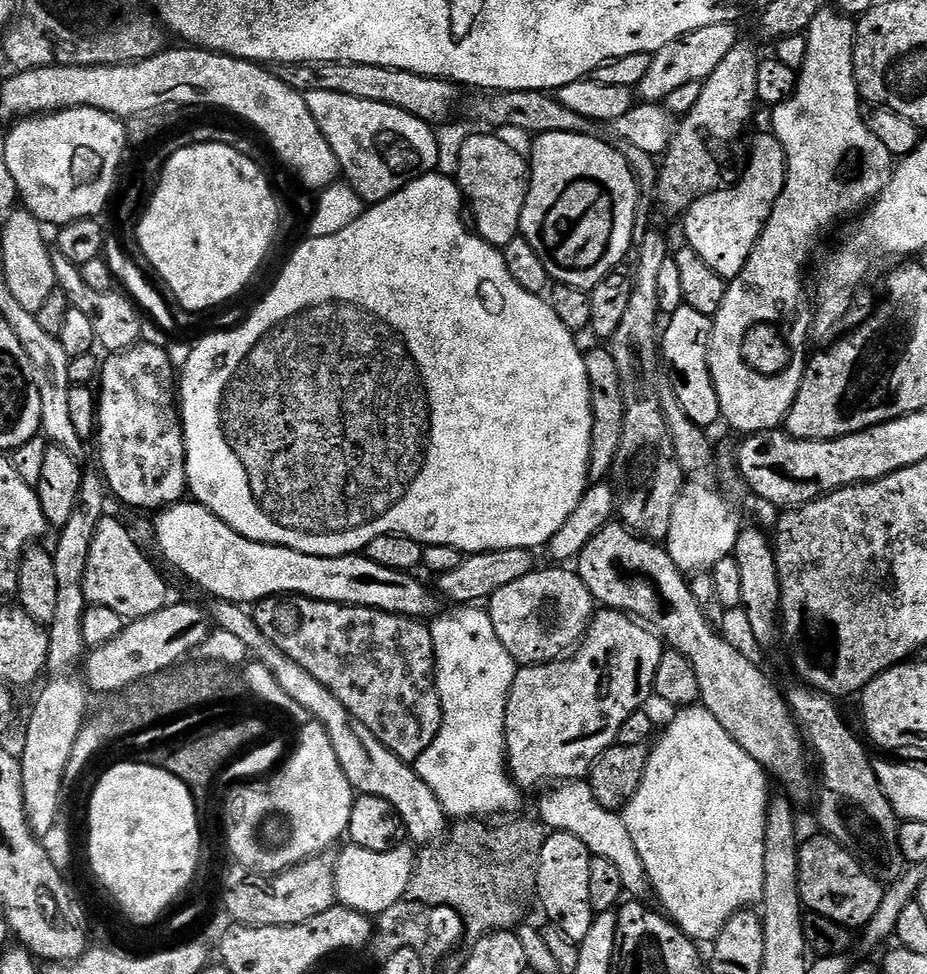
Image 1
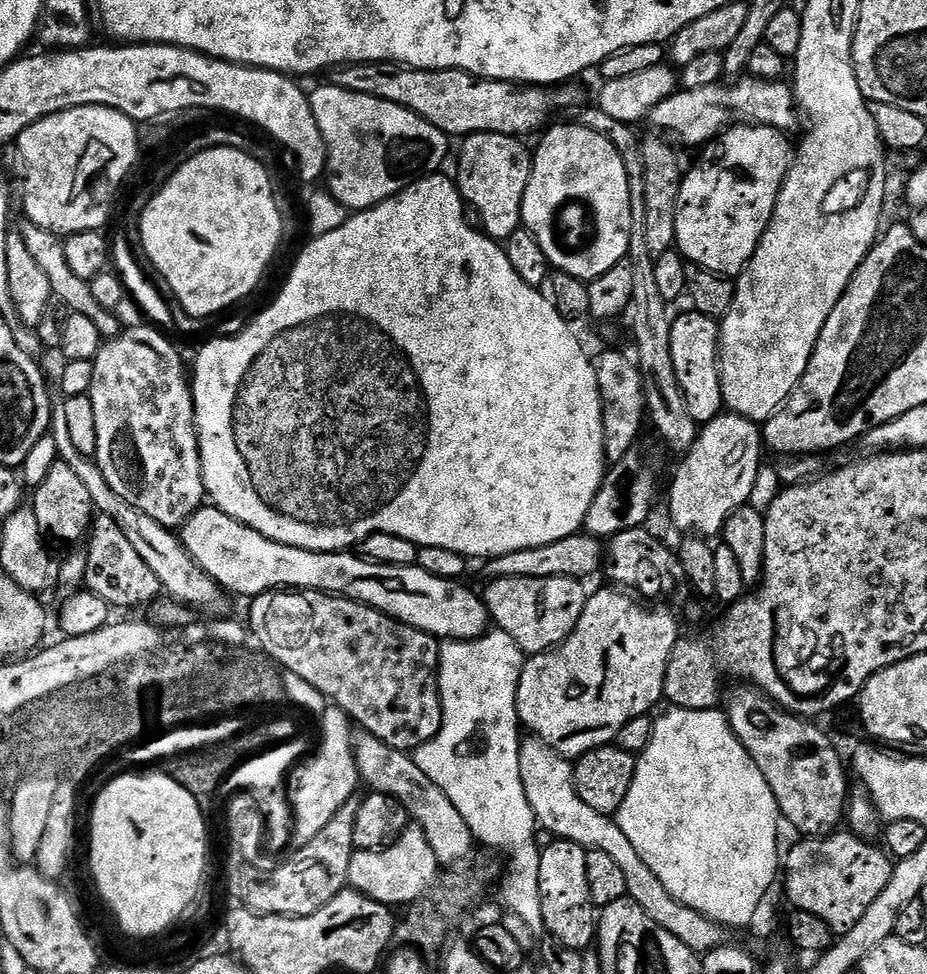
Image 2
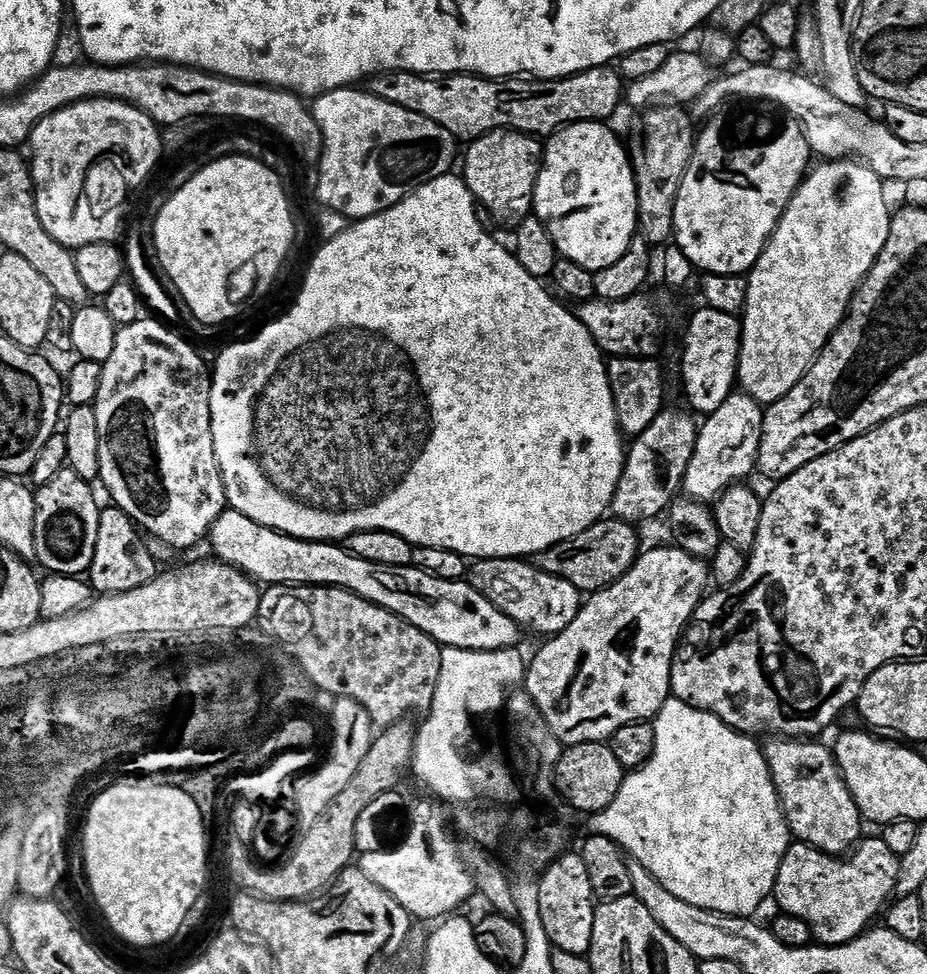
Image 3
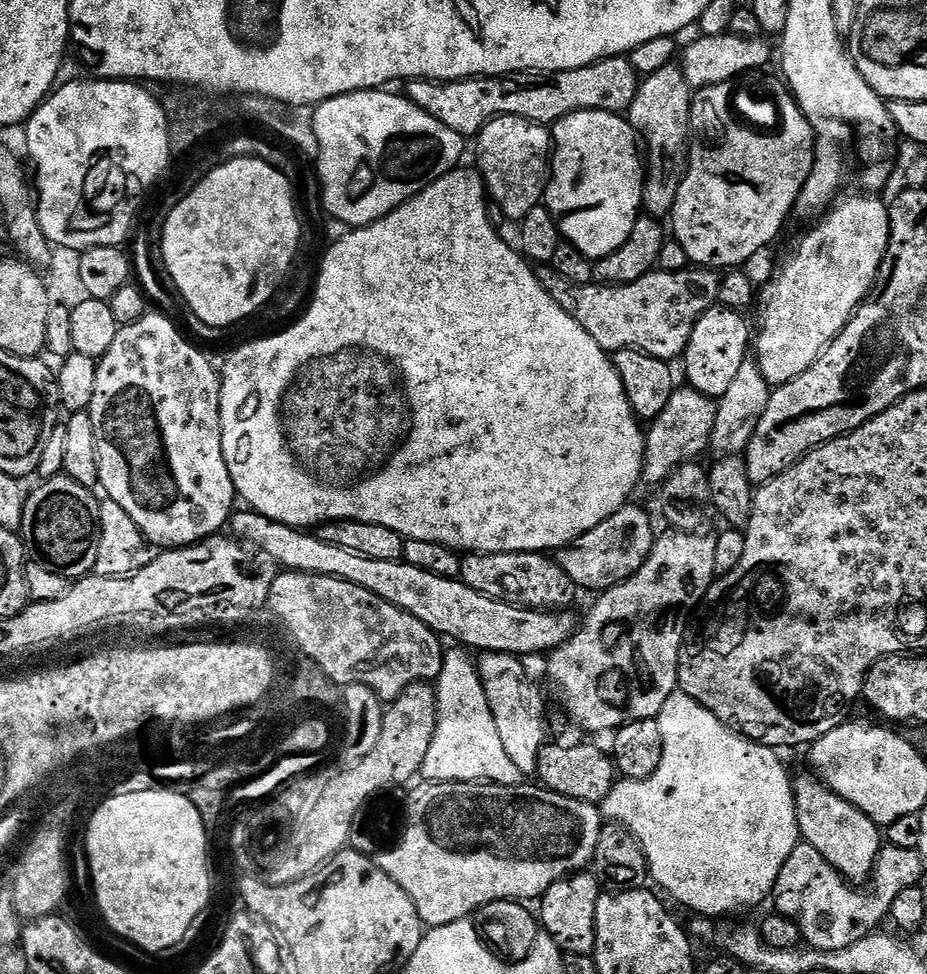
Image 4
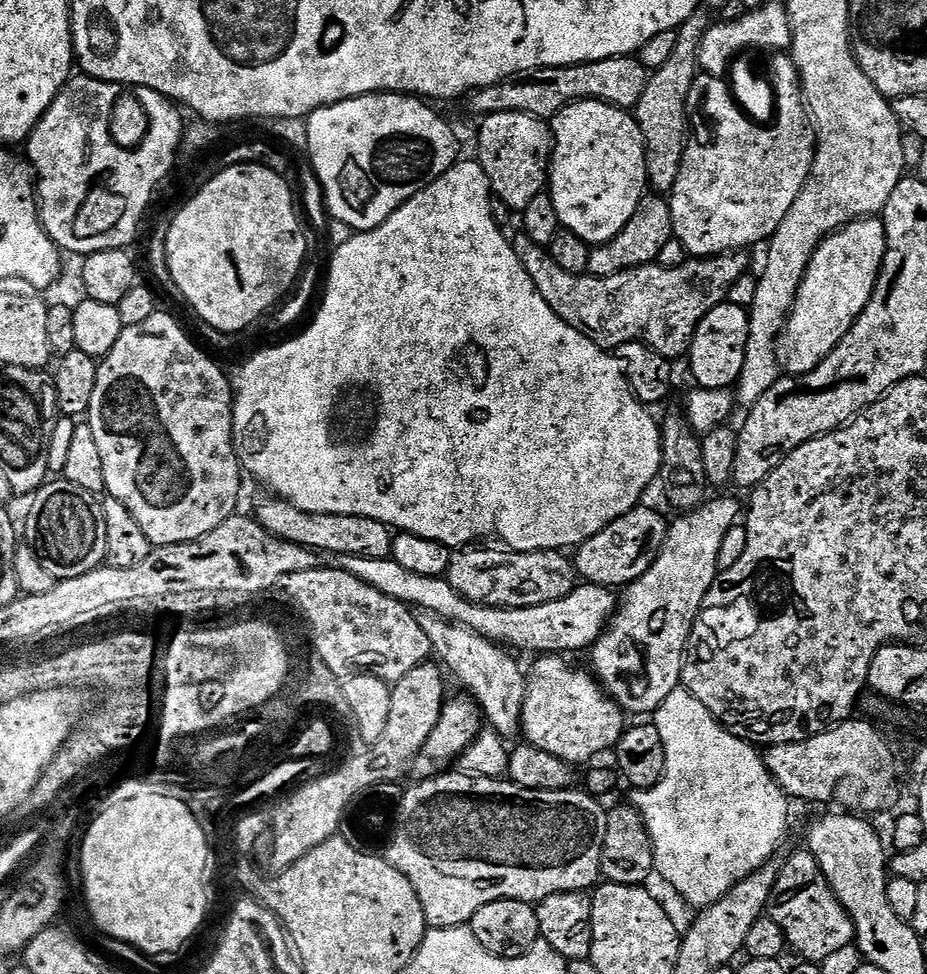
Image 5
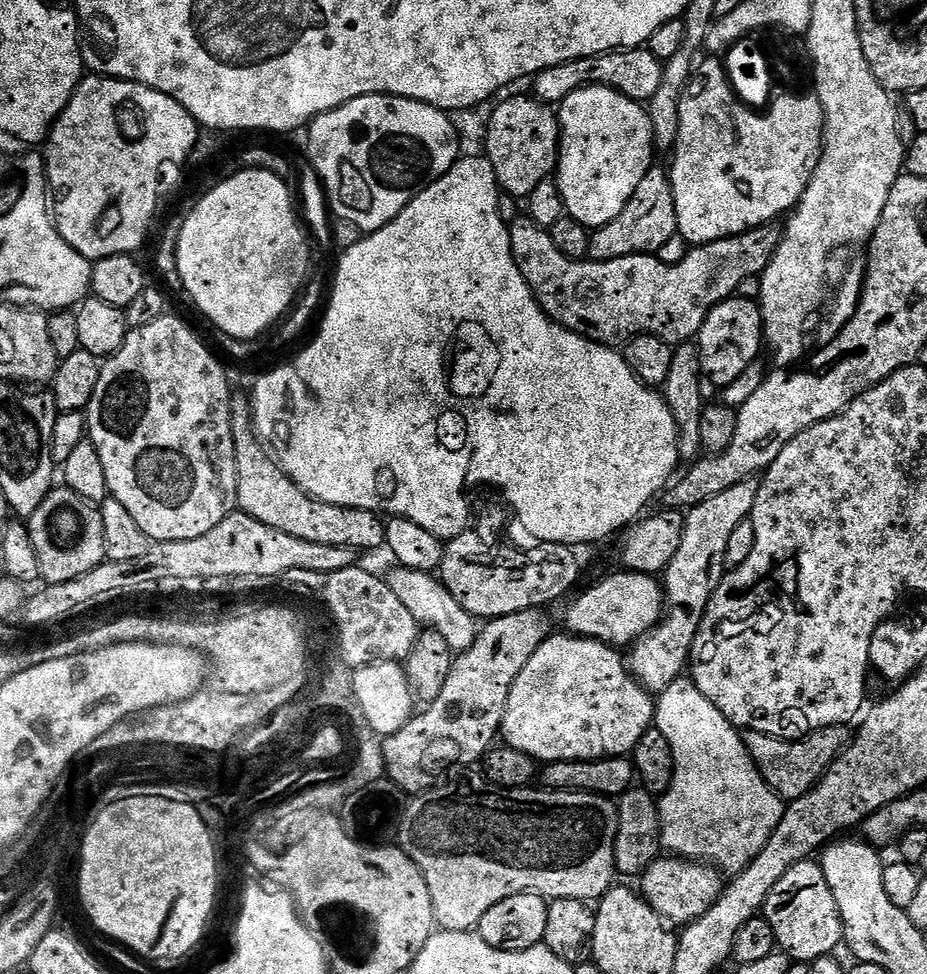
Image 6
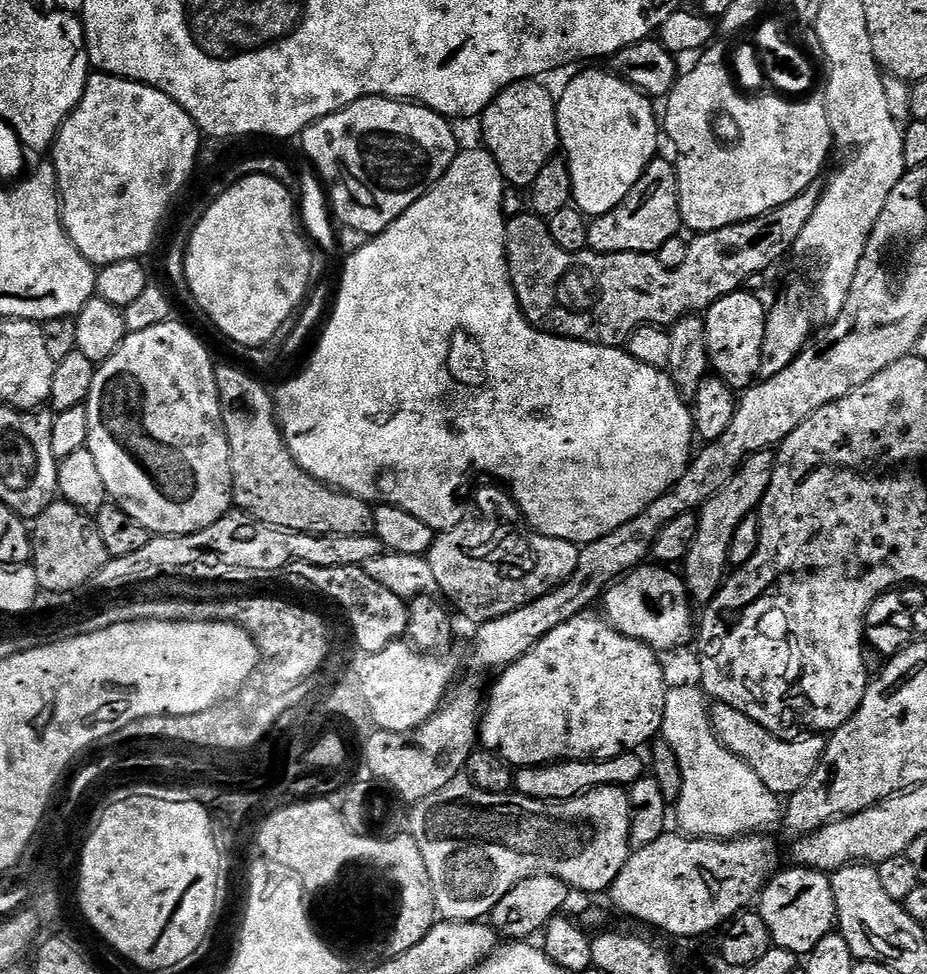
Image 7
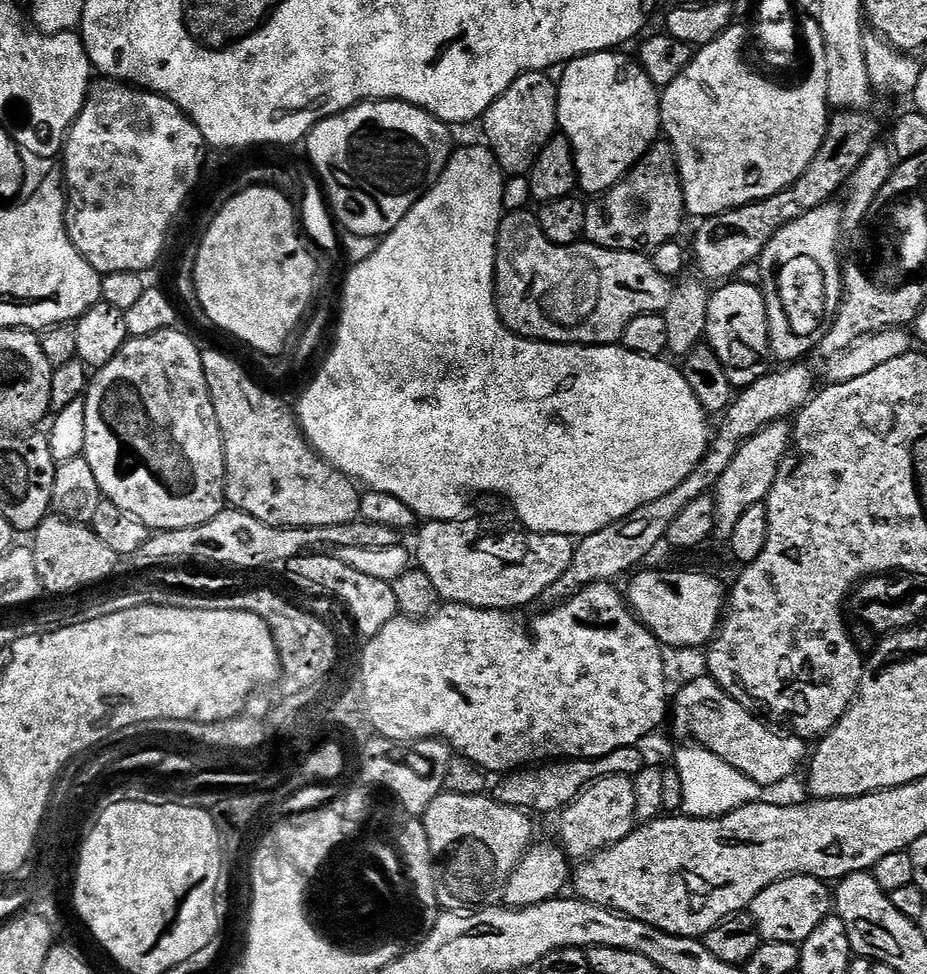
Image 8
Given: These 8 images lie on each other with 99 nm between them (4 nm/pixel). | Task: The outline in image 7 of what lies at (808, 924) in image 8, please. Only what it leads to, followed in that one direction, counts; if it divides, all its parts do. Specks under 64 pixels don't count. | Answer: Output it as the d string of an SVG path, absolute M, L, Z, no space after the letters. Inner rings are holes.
M791 867L785 872L777 871L765 884L758 897L758 911L762 922L766 922L766 930L770 930L773 945L804 958L833 931L836 903L832 881L825 873L817 872L815 868Z

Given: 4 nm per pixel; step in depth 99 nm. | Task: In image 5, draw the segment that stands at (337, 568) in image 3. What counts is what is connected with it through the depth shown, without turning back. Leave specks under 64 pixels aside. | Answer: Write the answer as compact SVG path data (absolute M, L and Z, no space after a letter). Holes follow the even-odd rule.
M338 556L335 557L334 564L335 567L354 574L362 582L382 590L382 594L401 600L403 604L433 612L450 624L460 624L474 630L494 644L507 646L512 650L521 648L524 652L536 652L535 654L572 654L568 652L591 649L608 627L608 621L618 607L618 596L613 589L584 582L573 588L570 594L542 606L485 608L483 604L475 604L473 600L467 600L465 596L458 594L458 590L449 586L447 579L413 574L411 570L398 566L398 562L391 558L375 560L365 556Z

